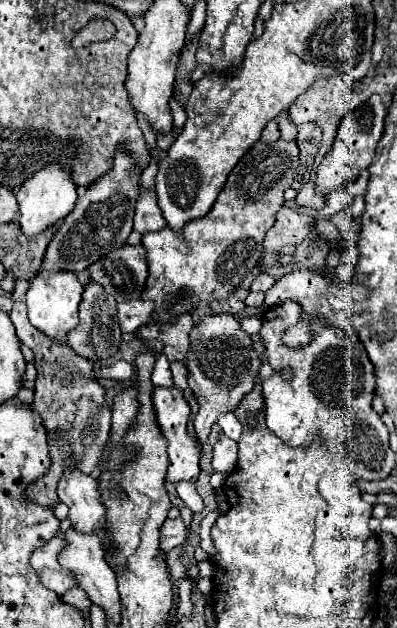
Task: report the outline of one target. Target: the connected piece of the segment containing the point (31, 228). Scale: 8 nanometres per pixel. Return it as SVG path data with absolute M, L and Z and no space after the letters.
M55 166L37 172L37 176L31 176L31 180L27 180L27 184L23 184L23 188L19 188L17 192L17 204L21 214L17 222L21 226L21 232L27 238L31 238L51 226L57 226L57 222L63 220L73 210L75 202L77 202L75 184L71 184L71 176L67 176L67 172Z

